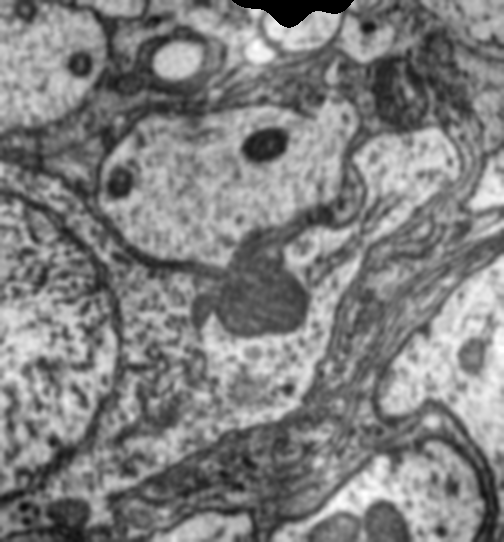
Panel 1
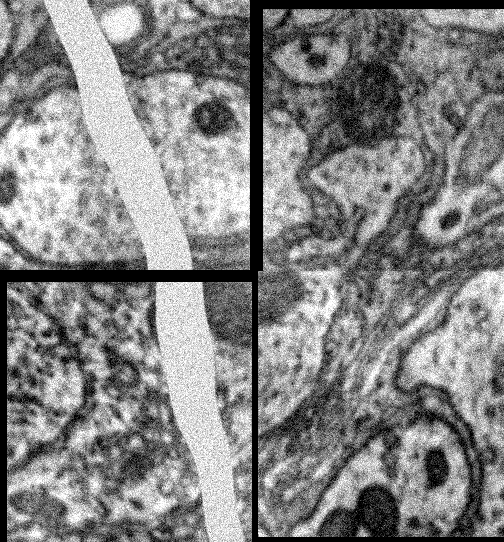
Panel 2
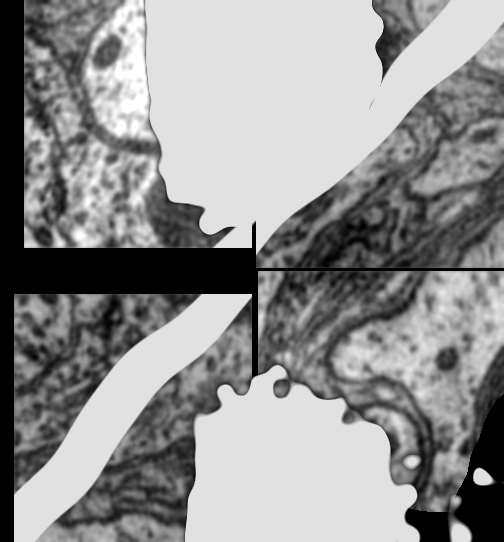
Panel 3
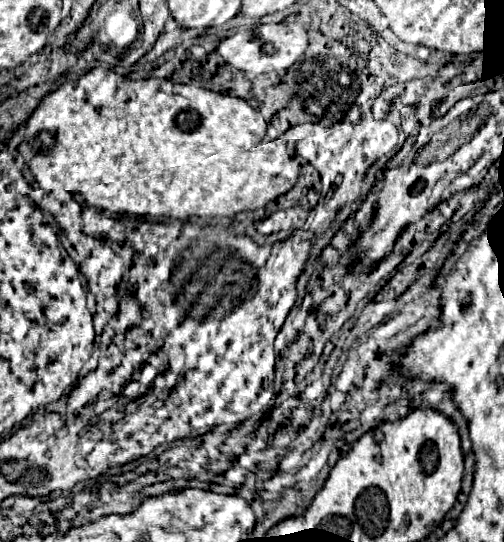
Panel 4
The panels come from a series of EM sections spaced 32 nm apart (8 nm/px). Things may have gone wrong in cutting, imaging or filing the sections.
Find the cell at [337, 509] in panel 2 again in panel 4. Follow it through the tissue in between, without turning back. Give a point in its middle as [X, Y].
[394, 489]

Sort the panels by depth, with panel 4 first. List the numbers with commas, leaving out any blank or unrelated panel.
4, 2, 3, 1

